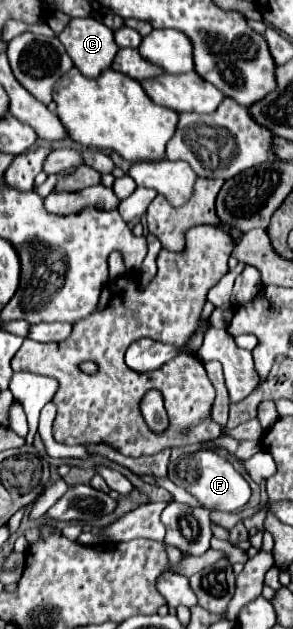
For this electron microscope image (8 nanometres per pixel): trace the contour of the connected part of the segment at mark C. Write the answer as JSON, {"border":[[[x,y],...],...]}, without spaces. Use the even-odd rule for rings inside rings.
{"border":[[[93,17],[71,19],[59,33],[59,41],[65,45],[73,65],[85,75],[99,75],[111,67],[111,61],[119,47],[113,43],[113,31]]]}

